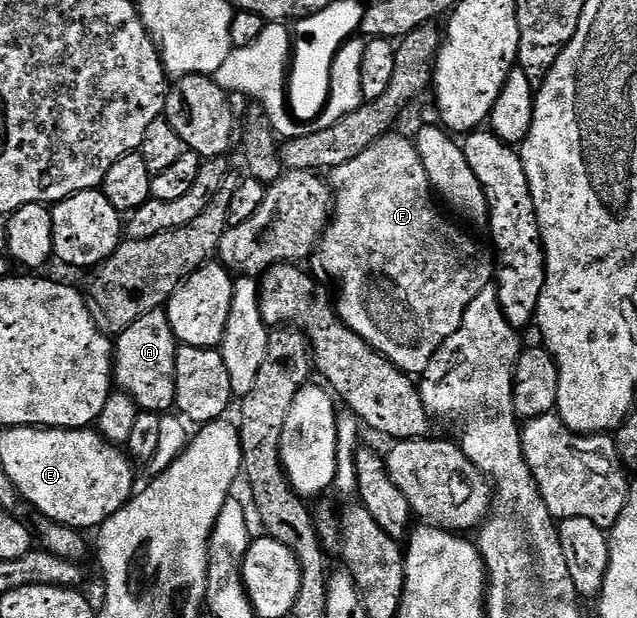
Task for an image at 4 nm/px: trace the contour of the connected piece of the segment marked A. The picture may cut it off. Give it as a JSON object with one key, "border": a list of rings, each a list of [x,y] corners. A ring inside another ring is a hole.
{"border":[[[165,308],[148,311],[148,315],[140,315],[136,323],[128,326],[123,333],[117,334],[112,345],[112,381],[121,392],[126,393],[138,404],[139,410],[147,413],[165,414],[175,408],[176,395],[176,355],[180,343],[175,339],[170,320]]]}

